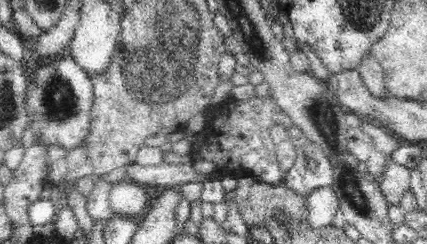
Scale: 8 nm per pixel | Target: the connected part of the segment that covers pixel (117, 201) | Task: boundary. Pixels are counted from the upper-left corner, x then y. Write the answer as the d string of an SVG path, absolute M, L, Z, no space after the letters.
M123 178L111 183L108 199L116 215L139 221L150 211L150 195L142 186Z

